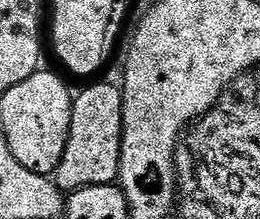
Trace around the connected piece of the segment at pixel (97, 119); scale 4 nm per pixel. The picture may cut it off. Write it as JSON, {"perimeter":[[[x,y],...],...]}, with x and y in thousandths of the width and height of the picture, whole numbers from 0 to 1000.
{"perimeter":[[[354,379],[327,406],[312,434],[296,429],[277,461],[277,548],[269,553],[269,598],[262,607],[262,639],[254,644],[254,671],[238,699],[238,726],[223,753],[208,804],[208,831],[235,877],[273,881],[315,863],[319,854],[342,854],[346,845],[408,845],[412,836],[442,840],[462,813],[462,749],[454,740],[462,703],[469,699],[469,644],[477,639],[477,425],[458,393],[446,397],[431,379]]]}

